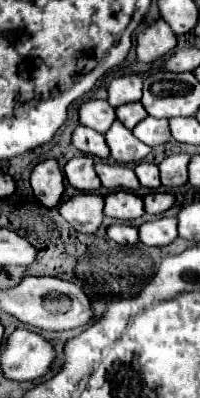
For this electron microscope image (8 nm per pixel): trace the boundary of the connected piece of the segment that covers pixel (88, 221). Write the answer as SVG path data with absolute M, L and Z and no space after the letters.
M77 193L61 201L59 213L79 233L95 233L103 221L103 197L97 193Z

